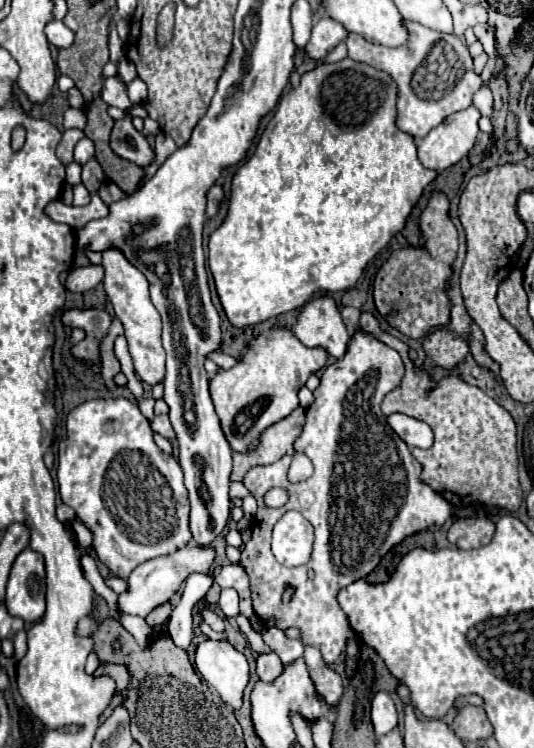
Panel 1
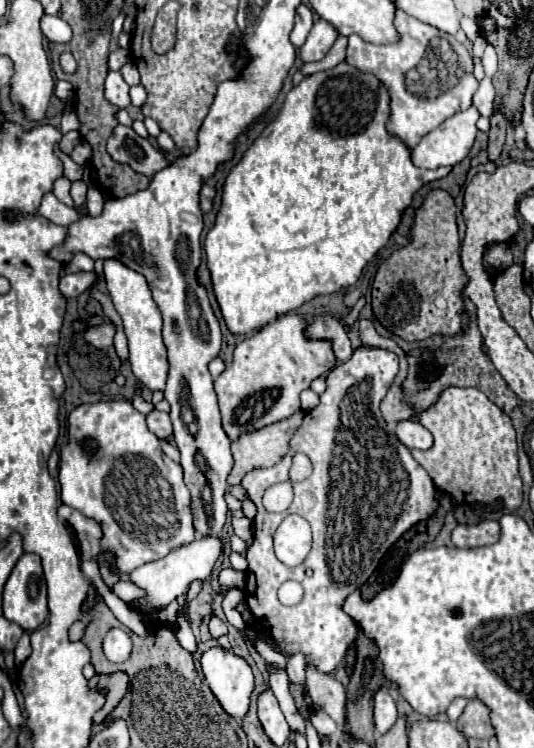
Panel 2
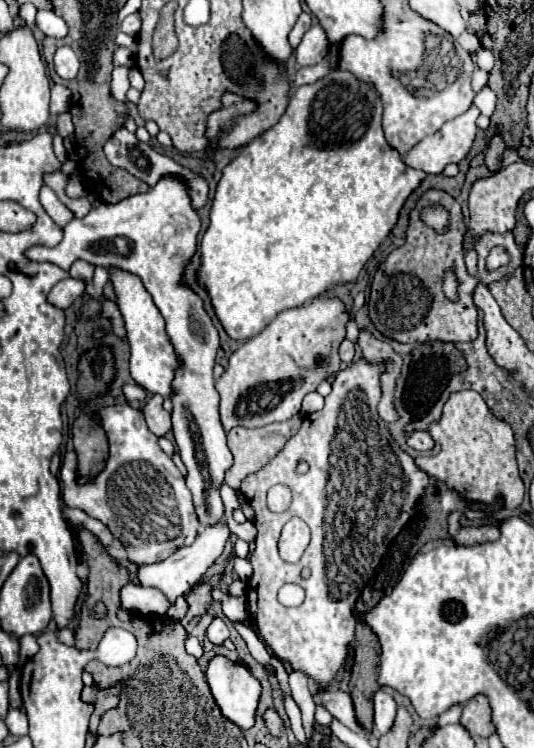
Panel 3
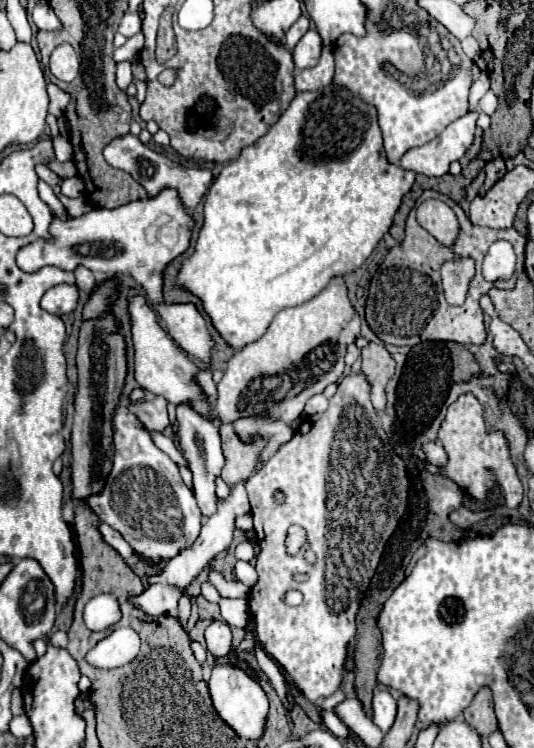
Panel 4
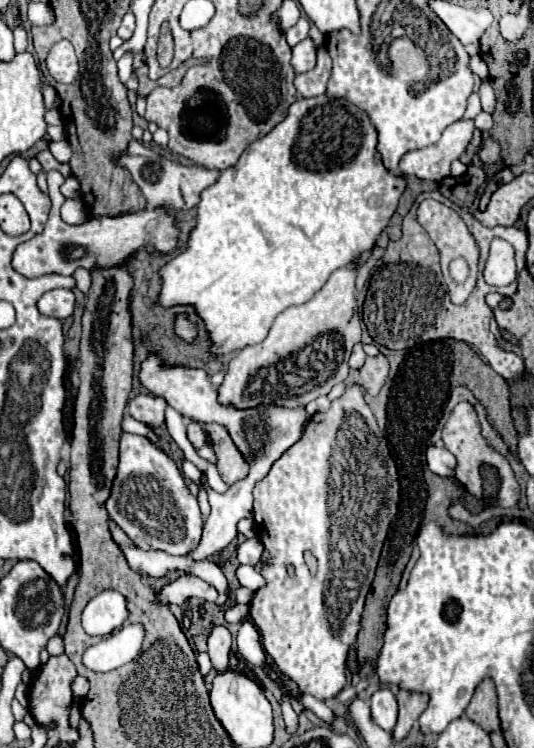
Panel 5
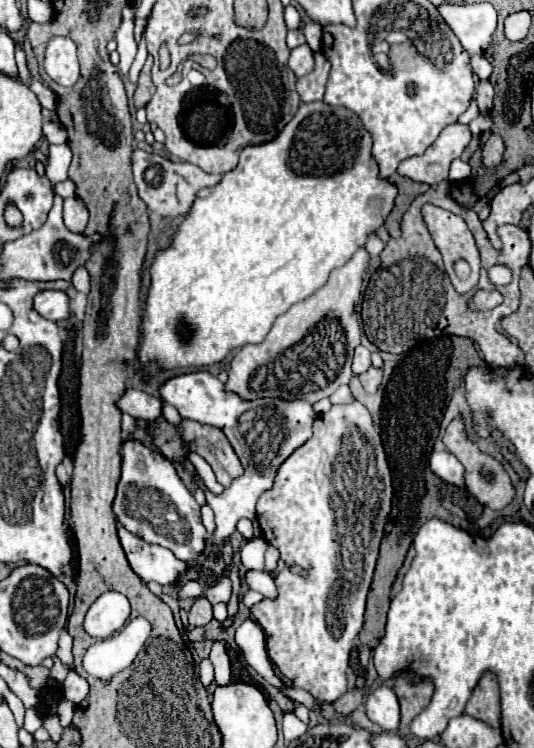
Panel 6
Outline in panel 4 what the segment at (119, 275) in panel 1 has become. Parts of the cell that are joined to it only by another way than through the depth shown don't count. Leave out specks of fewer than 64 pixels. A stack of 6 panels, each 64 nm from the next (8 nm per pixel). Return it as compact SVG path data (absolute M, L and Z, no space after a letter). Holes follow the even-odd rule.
M138 288L128 290L128 316L130 316L130 332L132 332L132 342L134 342L134 378L136 382L144 390L152 394L160 394L172 404L188 402L196 412L206 416L210 410L210 404L206 402L206 396L194 382L194 374L198 368L168 338L168 334L164 332L158 320L158 314L148 306L148 300L140 294Z

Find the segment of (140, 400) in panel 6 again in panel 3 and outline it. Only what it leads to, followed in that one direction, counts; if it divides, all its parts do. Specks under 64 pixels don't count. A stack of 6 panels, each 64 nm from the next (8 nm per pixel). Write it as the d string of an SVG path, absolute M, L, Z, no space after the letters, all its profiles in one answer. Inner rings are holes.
M154 394L150 398L150 402L144 406L144 418L146 418L146 424L150 428L150 432L154 432L156 436L164 436L172 426L170 426L170 414L162 408L162 396L160 394Z

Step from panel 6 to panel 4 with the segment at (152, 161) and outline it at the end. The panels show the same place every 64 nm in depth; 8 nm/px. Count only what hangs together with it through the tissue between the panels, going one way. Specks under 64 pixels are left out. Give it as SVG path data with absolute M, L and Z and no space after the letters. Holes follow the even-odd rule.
M124 134L124 136L118 136L116 140L112 140L112 144L108 144L108 146L104 148L104 158L106 158L106 162L108 162L110 166L124 170L124 172L128 172L134 180L138 180L138 182L146 188L148 196L156 196L156 194L158 194L162 188L166 188L166 186L176 188L178 194L180 194L180 200L182 200L184 206L190 208L190 210L196 208L196 206L202 202L202 198L204 198L204 194L208 192L208 186L210 186L210 182L212 182L212 172L210 172L208 168L198 170L198 168L186 168L186 166L182 166L182 164L176 164L176 162L168 160L164 154L158 154L158 152L150 150L146 144L142 144L142 142L140 142L136 136L132 136L132 134Z

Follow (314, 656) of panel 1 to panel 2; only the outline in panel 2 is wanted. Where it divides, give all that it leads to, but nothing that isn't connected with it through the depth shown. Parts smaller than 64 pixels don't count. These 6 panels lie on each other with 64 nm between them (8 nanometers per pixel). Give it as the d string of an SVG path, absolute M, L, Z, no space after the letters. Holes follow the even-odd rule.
M306 664L306 684L308 694L318 710L324 710L338 726L344 724L344 704L346 704L346 692L344 686L324 672L316 672L316 664Z

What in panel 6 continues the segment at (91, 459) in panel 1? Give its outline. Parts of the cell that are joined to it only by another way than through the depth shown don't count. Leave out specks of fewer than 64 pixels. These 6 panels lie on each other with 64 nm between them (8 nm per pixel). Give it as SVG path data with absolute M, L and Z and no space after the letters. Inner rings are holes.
M136 438L126 440L122 446L122 476L112 512L128 532L148 540L148 544L160 544L172 550L184 562L194 562L204 550L206 528L200 520L200 504L184 486L172 462Z

